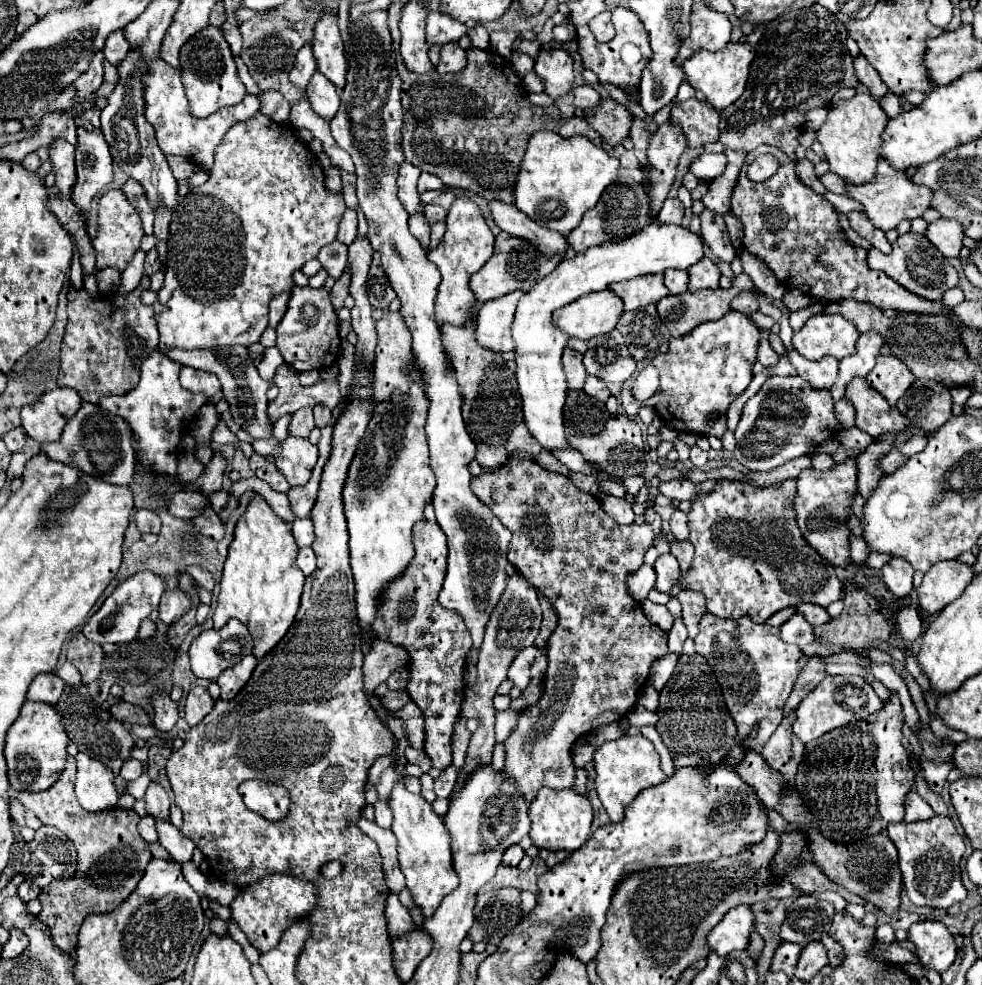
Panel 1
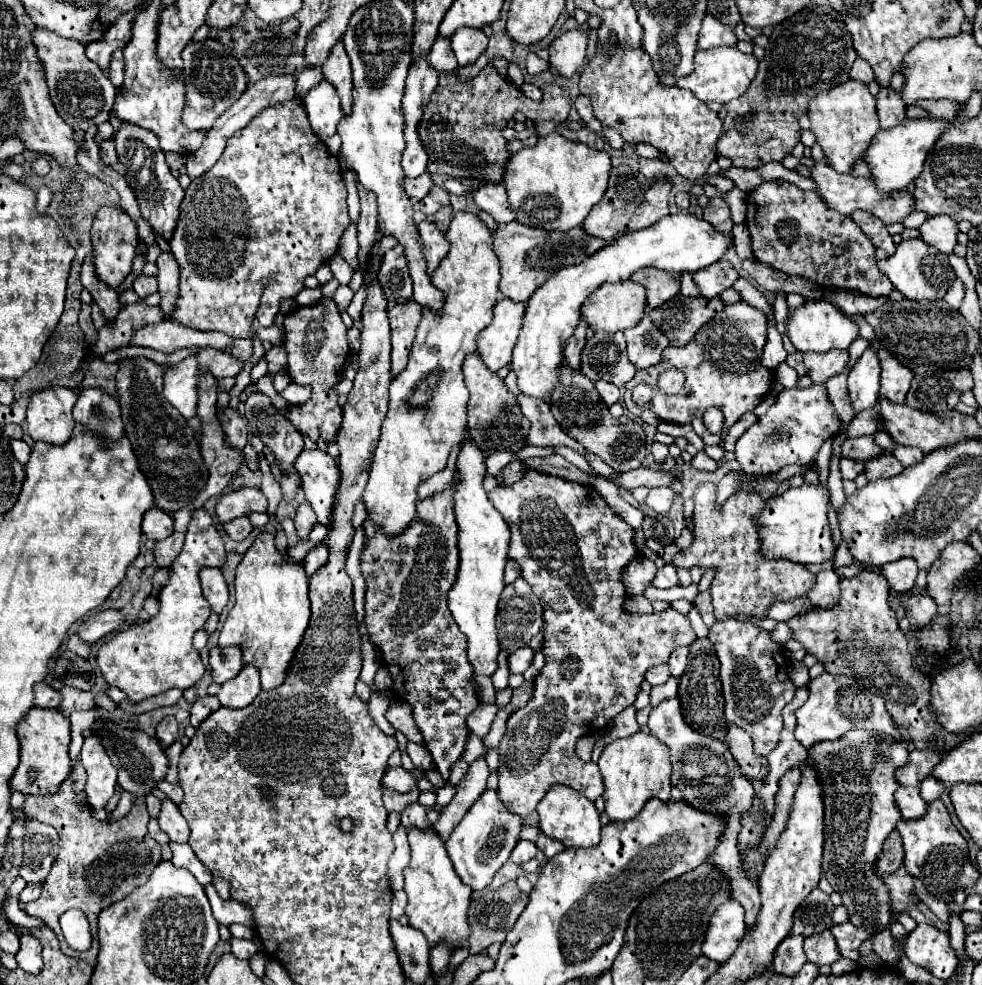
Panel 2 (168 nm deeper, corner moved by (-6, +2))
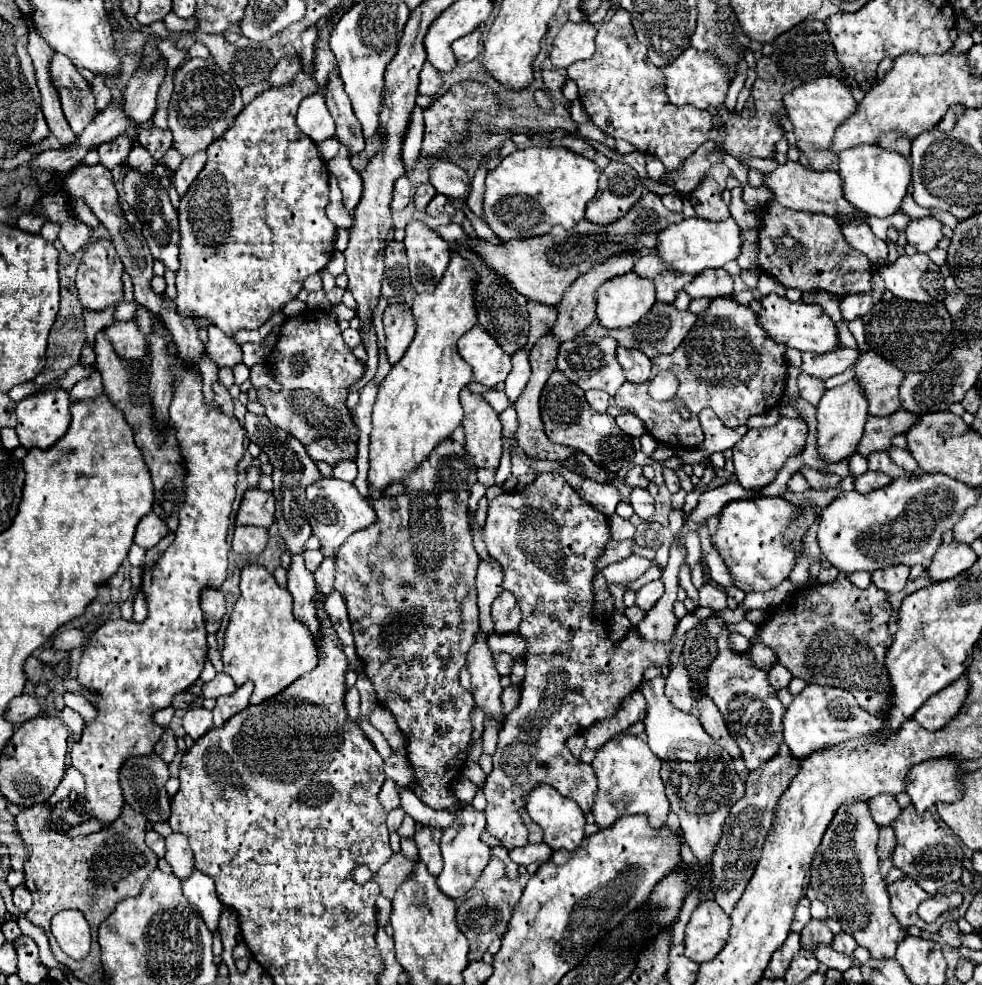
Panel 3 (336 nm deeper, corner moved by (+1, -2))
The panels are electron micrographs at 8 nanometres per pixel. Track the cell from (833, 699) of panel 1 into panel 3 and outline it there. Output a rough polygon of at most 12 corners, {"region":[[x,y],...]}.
{"region":[[807,685],[783,717],[805,759],[881,729],[851,693]]}

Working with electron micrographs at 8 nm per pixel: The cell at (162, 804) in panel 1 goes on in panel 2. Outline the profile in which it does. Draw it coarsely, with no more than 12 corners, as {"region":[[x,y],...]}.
{"region":[[162,799],[160,829],[170,841],[188,841],[188,823],[170,799]]}

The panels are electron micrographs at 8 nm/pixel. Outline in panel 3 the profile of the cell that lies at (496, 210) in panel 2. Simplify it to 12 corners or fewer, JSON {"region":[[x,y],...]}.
{"region":[[445,159],[431,165],[437,193],[465,199],[467,173]]}

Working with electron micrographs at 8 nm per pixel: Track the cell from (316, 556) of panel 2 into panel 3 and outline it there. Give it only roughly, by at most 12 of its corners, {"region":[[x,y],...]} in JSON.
{"region":[[303,551],[305,567],[317,571],[323,561],[321,551]]}

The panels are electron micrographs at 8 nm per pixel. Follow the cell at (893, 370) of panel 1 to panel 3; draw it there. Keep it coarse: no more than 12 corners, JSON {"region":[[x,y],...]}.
{"region":[[873,351],[853,365],[863,385],[869,415],[887,417],[901,409],[905,377]]}

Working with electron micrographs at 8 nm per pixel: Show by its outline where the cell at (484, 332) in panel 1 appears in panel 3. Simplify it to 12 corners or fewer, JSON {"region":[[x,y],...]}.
{"region":[[479,325],[457,341],[473,381],[495,387],[511,357]]}

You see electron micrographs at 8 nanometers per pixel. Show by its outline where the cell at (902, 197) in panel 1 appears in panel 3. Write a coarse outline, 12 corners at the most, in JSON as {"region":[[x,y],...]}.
{"region":[[787,161],[763,175],[787,209],[857,213],[835,171]]}

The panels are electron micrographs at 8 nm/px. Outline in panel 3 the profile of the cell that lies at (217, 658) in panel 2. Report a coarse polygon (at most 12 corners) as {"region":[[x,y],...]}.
{"region":[[225,673],[203,685],[203,697],[223,697],[235,691]]}

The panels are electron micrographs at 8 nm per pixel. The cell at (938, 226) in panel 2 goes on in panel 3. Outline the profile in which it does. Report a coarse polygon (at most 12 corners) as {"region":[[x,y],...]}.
{"region":[[911,219],[907,243],[929,253],[941,241],[937,219]]}

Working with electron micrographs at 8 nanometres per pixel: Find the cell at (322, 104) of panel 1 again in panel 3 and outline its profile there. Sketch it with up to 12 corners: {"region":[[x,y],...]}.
{"region":[[321,93],[301,101],[297,125],[315,143],[335,137]]}

